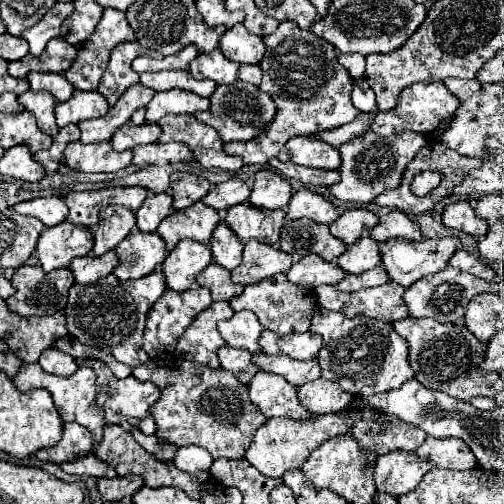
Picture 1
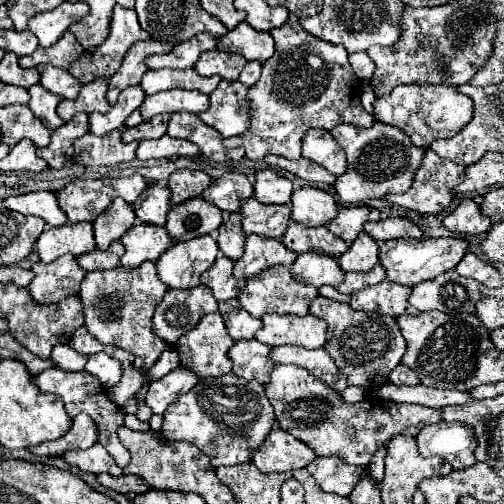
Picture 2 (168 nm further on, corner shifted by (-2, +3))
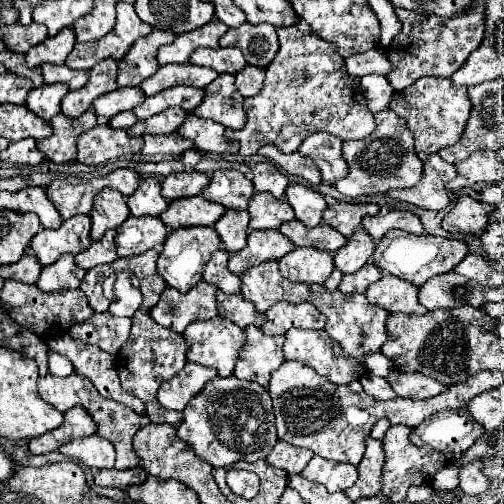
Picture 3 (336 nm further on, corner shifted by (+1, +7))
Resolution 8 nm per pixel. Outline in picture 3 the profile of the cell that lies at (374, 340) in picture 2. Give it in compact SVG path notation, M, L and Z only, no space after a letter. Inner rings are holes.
M310 284L310 302L326 316L326 334L340 344L344 356L358 360L362 366L366 364L366 354L380 352L384 342L388 340L388 312L384 308L376 308L374 304L370 304L364 294L344 294L340 290L330 292L322 284Z

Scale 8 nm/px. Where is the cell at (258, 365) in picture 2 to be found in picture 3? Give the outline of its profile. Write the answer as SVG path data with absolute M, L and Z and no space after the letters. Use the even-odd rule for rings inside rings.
M248 326L246 342L236 360L234 374L242 380L252 380L266 388L272 370L284 362L282 344L284 336L266 336L260 328Z

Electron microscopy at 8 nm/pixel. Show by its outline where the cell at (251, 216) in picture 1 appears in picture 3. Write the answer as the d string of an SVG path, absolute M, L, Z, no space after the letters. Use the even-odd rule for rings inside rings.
M256 192L248 204L250 212L250 226L248 232L252 230L274 230L280 228L280 224L294 220L292 206L288 202L276 200L274 196L260 194Z

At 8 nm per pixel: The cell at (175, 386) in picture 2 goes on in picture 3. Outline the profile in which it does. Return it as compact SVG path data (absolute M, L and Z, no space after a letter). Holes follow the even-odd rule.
M188 362L180 370L180 374L176 374L174 378L170 378L168 382L164 382L160 386L160 390L158 390L160 406L164 406L168 410L178 410L178 412L184 410L188 400L196 392L200 392L200 388L214 376L216 376L216 370Z

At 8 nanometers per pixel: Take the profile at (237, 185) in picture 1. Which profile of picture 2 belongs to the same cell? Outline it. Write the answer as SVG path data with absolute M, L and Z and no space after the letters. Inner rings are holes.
M225 172L201 196L223 212L241 212L241 202L253 194L253 184L245 174Z

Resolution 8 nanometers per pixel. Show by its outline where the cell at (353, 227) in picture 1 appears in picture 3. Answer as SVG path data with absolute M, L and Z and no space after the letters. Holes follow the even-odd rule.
M332 202L324 210L324 222L338 230L342 236L350 238L358 228L362 216L376 216L380 208L376 204L356 204L356 202Z

